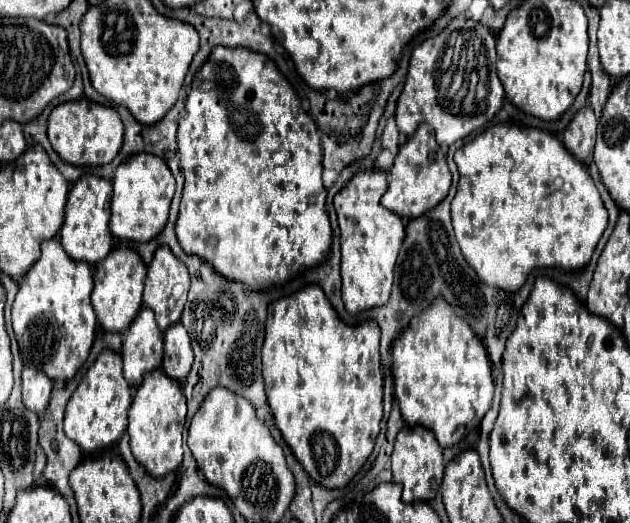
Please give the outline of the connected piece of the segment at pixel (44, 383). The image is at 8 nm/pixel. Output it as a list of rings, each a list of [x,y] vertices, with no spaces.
[[[26,365],[22,371],[22,401],[34,413],[44,413],[48,407],[52,381],[42,371]]]

